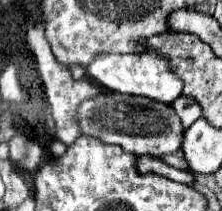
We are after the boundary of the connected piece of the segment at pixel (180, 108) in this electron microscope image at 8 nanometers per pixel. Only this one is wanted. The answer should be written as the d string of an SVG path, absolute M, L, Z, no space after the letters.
M177 97L173 103L171 103L175 115L181 119L181 125L183 129L189 129L191 123L195 123L199 117L201 117L201 111L199 111L199 105L195 103L195 99L187 99L187 97Z

